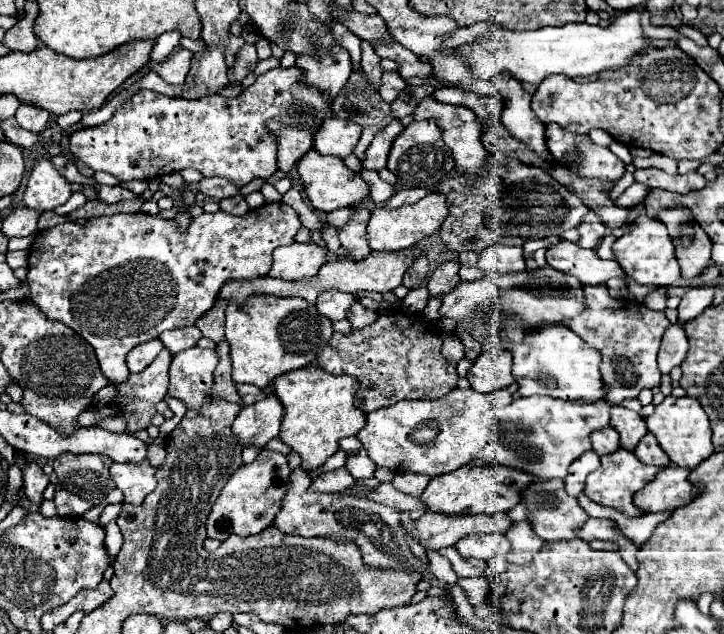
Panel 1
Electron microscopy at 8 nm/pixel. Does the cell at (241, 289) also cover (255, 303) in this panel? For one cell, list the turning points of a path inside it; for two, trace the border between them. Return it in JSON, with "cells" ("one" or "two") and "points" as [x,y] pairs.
{"cells":"two","points":[[228,301],[234,299],[236,304],[244,306],[244,302],[246,302],[246,298],[250,294],[266,293],[276,296],[301,296],[310,302]]}

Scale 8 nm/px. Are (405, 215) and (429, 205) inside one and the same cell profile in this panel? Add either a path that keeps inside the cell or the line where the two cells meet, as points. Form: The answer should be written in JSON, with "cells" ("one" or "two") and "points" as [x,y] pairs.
{"cells":"one","points":[[416,212]]}

